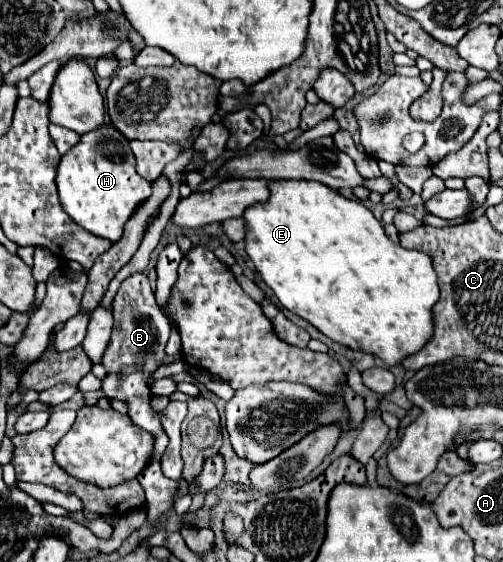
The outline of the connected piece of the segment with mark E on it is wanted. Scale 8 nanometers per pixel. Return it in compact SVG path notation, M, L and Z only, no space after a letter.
M280 178L280 180L268 180L268 190L270 190L270 198L266 202L256 202L256 204L248 206L246 212L242 214L242 218L246 222L244 242L246 242L246 254L254 262L256 272L262 276L266 286L272 288L278 302L286 310L304 318L306 322L310 322L314 328L318 328L322 334L326 334L334 342L340 342L340 344L344 344L348 348L354 348L354 350L364 350L364 352L376 354L390 366L400 364L402 358L406 358L408 354L414 354L416 350L420 350L430 340L430 334L432 334L432 306L438 300L436 272L432 268L430 256L426 256L418 250L404 250L402 246L394 244L384 234L382 224L374 218L374 214L362 202L350 200L350 198L338 194L338 190L330 190L330 186L322 186L320 182L310 182L310 180L282 180Z

